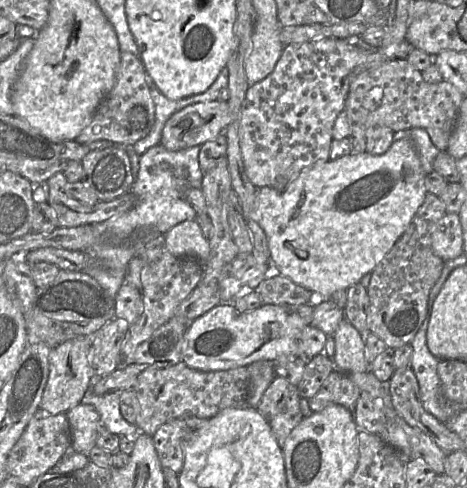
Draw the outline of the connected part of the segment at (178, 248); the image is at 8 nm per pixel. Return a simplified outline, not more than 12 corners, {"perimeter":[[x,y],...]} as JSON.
{"perimeter":[[196,220],[165,235],[174,256],[205,263],[210,244]]}

